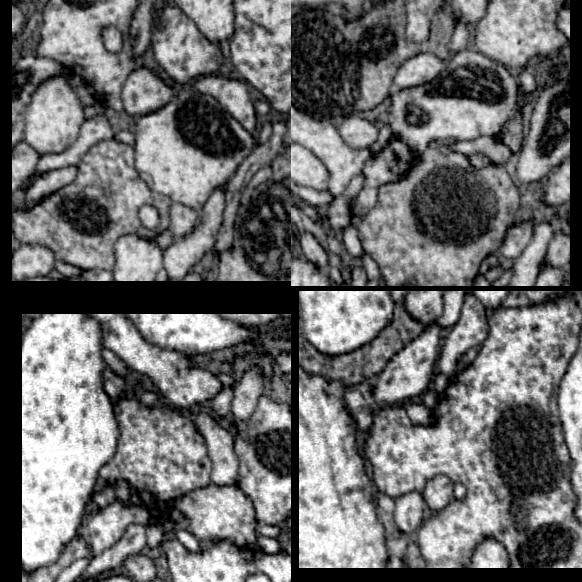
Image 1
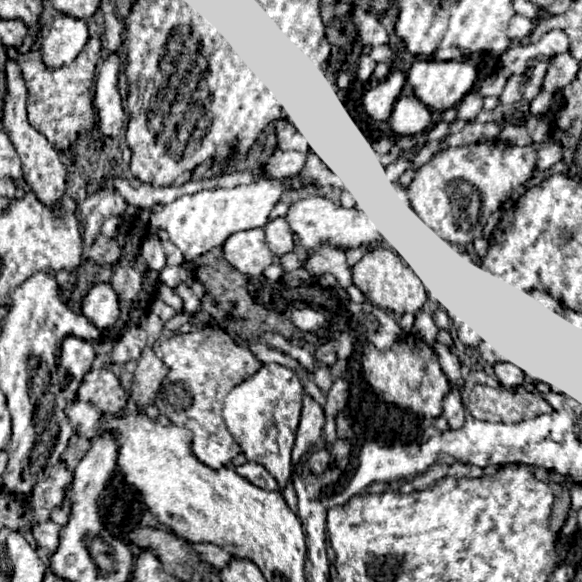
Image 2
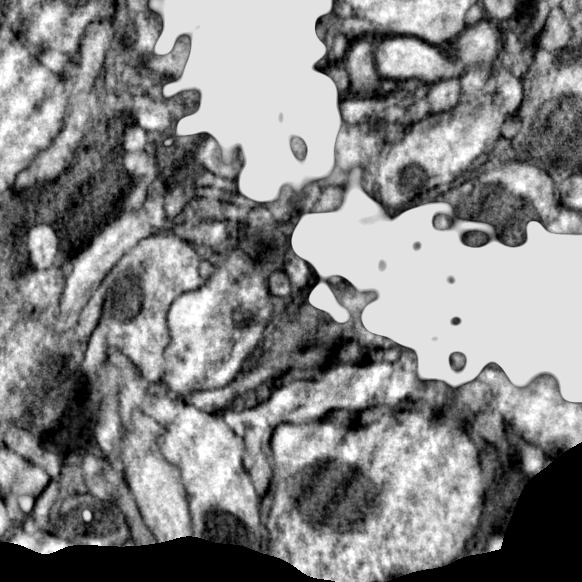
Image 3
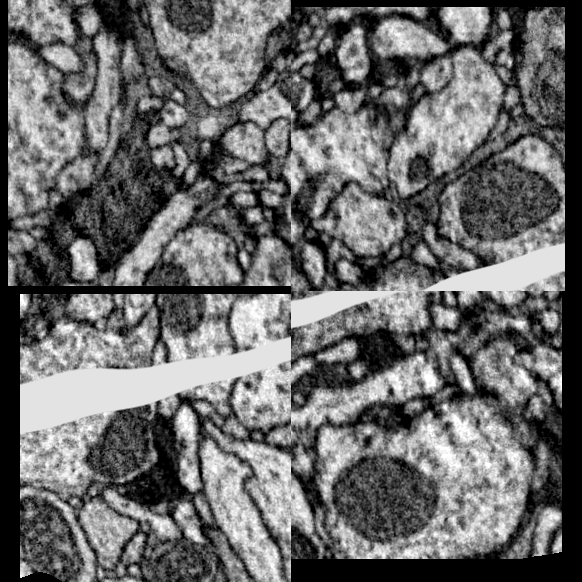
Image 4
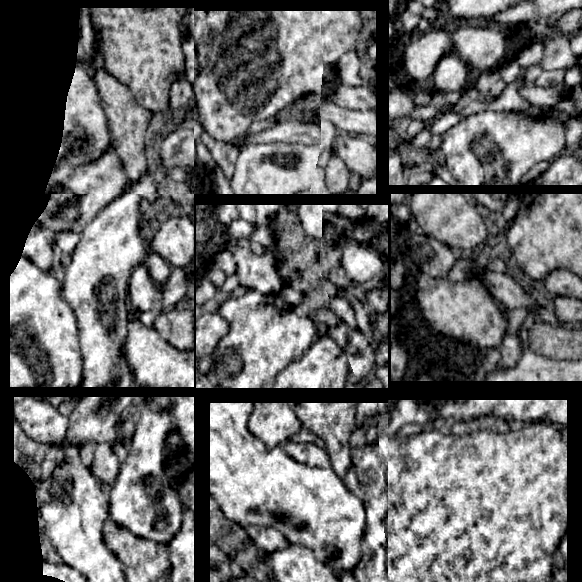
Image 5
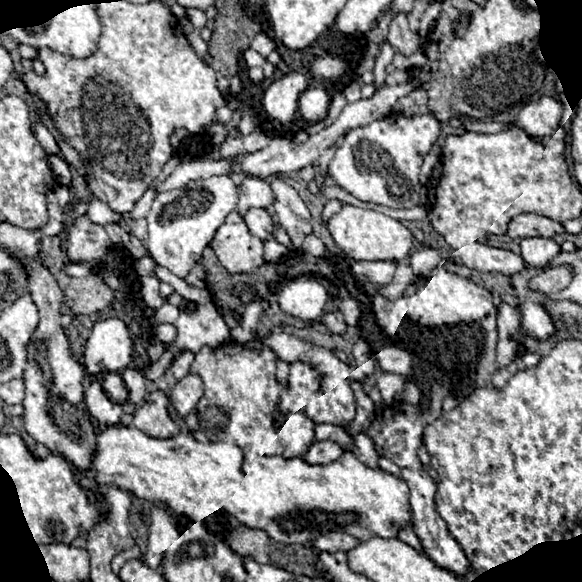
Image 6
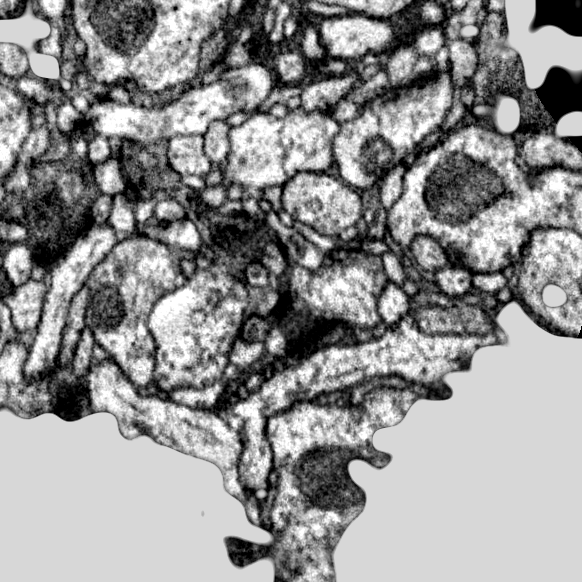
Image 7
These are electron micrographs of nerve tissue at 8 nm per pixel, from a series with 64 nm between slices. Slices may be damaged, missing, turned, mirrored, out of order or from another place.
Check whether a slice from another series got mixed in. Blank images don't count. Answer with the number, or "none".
1

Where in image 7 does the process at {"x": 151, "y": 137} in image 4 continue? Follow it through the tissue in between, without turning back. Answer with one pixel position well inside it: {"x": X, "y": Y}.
{"x": 99, "y": 153}

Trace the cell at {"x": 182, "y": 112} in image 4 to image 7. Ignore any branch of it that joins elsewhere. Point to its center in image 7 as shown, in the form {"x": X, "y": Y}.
{"x": 245, "y": 89}

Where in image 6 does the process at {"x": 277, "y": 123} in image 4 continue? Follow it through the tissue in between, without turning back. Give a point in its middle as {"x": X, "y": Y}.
{"x": 259, "y": 220}

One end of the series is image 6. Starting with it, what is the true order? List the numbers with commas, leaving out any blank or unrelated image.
6, 5, 2, 7, 3, 4

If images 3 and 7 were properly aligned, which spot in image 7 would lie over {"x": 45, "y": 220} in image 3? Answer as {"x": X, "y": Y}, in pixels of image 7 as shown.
{"x": 17, "y": 238}

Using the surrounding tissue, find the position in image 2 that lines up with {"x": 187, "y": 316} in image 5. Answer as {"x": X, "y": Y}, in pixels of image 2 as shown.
{"x": 119, "y": 373}

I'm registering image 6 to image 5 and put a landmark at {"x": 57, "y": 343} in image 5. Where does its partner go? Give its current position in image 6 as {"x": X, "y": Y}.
{"x": 48, "y": 488}

